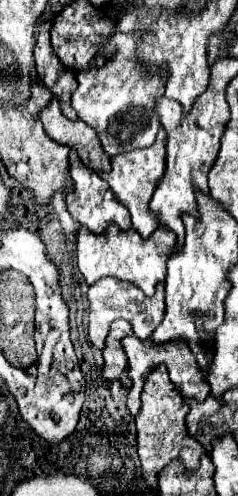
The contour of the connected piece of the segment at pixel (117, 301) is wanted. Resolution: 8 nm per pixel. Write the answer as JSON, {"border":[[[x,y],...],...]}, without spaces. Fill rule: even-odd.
{"border":[[[103,278],[97,284],[89,286],[89,302],[91,302],[91,308],[89,308],[89,340],[93,342],[93,346],[103,348],[111,322],[115,322],[119,318],[133,324],[137,338],[141,338],[141,340],[149,338],[165,314],[165,288],[163,288],[163,282],[159,282],[155,294],[151,298],[147,298],[131,282],[123,282],[123,280],[115,280],[115,278]]]}

